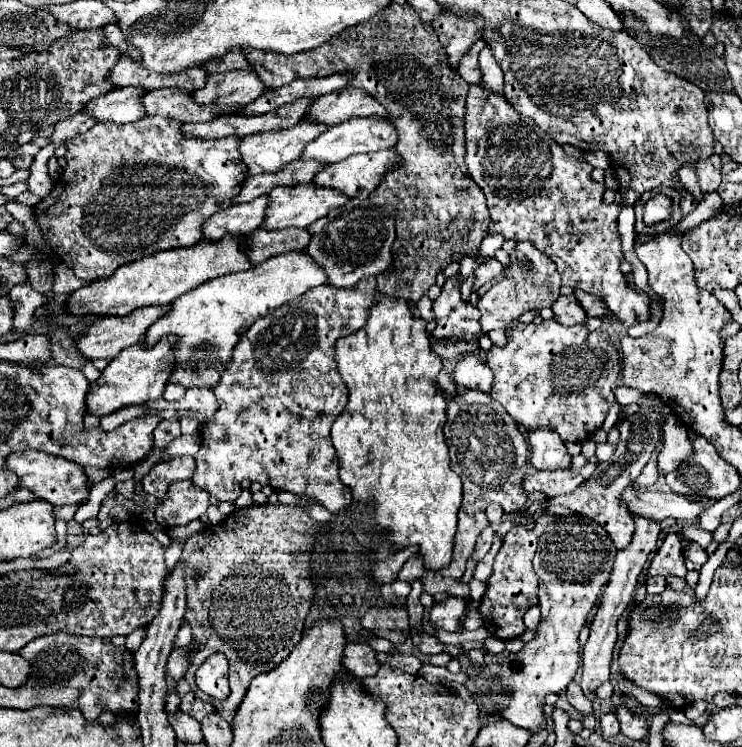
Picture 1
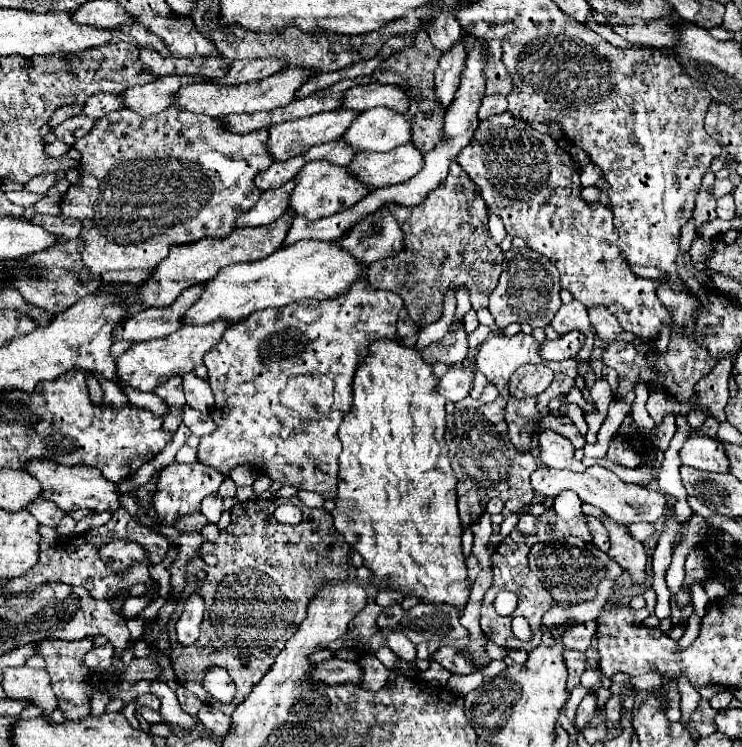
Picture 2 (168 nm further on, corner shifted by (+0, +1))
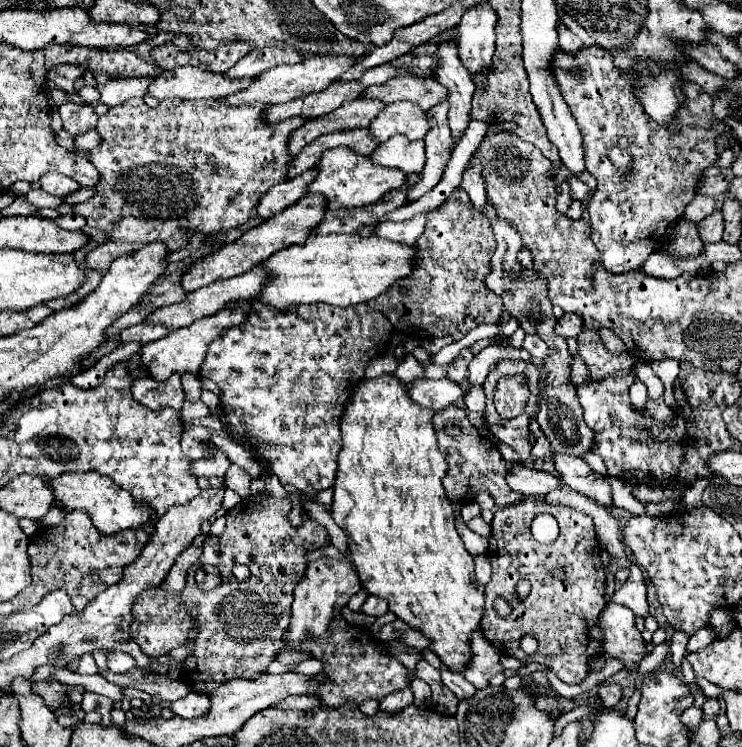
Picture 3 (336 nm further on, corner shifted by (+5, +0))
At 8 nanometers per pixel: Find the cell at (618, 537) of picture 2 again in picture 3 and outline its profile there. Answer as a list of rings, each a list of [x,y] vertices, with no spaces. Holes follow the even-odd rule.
[[[630,564],[630,578],[612,594],[612,602],[622,604],[634,612],[634,616],[648,618],[648,602],[646,602],[646,582],[642,578],[642,568]]]

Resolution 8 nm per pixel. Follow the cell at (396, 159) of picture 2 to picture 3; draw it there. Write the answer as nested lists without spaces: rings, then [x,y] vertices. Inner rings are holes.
[[[396,134],[394,138],[388,138],[386,142],[382,142],[380,148],[370,154],[370,158],[382,166],[400,168],[406,174],[412,174],[412,172],[418,174],[426,164],[424,140],[410,142],[406,136]]]

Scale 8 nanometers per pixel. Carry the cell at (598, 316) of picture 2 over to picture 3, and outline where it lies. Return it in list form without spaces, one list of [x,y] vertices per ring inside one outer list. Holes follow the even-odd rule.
[[[600,328],[598,330],[600,332],[600,338],[602,338],[602,342],[604,342],[604,346],[608,348],[608,352],[612,352],[612,354],[622,354],[626,348],[624,348],[624,342],[612,332],[612,330],[606,330],[606,328]]]

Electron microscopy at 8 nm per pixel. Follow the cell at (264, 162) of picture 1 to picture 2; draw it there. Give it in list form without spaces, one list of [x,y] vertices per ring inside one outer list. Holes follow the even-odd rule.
[[[335,109],[335,111],[327,111],[327,113],[319,113],[319,115],[311,115],[307,119],[295,119],[295,121],[285,121],[279,125],[269,127],[269,139],[265,143],[267,151],[271,153],[271,157],[275,161],[287,161],[291,157],[297,155],[305,155],[311,147],[315,145],[323,145],[329,141],[335,141],[341,137],[341,133],[345,133],[347,125],[351,125],[351,121],[357,117],[357,113],[351,111],[343,111],[343,109]]]

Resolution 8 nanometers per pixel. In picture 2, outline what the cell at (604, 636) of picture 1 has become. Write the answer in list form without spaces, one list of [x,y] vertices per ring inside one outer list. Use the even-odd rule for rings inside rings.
[[[591,691],[591,693],[585,695],[585,699],[577,707],[577,717],[575,717],[575,727],[577,729],[583,729],[585,725],[589,725],[595,707],[597,707],[597,693]]]

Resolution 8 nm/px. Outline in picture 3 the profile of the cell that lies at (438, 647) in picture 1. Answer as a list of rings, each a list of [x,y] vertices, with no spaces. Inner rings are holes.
[[[440,670],[442,672],[442,682],[456,694],[458,700],[466,700],[472,698],[476,688],[466,682],[466,678],[462,678],[462,674],[450,674],[450,670]]]

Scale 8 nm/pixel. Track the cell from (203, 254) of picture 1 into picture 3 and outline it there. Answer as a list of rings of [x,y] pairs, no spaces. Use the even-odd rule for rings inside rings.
[[[306,194],[306,198],[300,198],[294,206],[286,208],[282,214],[276,214],[274,218],[250,228],[236,242],[226,244],[220,250],[212,252],[210,256],[204,256],[204,258],[196,260],[190,268],[190,272],[182,276],[182,286],[188,292],[192,292],[192,290],[198,290],[202,286],[208,286],[208,284],[216,282],[218,278],[240,276],[240,274],[252,270],[254,266],[258,266],[260,262],[268,260],[274,252],[284,250],[292,244],[304,244],[306,238],[312,234],[312,230],[320,226],[322,218],[324,218],[324,212],[326,212],[326,198],[322,194]]]

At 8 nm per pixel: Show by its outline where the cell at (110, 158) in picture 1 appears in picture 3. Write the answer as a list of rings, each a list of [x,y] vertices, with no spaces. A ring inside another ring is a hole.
[[[130,98],[108,110],[98,118],[96,132],[102,144],[88,152],[90,162],[100,170],[98,194],[88,202],[76,204],[74,212],[88,220],[88,226],[100,228],[110,234],[110,240],[96,246],[88,256],[90,268],[106,272],[110,264],[128,252],[134,252],[150,242],[164,242],[170,252],[188,246],[182,228],[190,232],[202,230],[204,234],[218,234],[238,228],[250,218],[258,200],[276,184],[288,180],[288,166],[292,156],[288,152],[290,134],[300,128],[306,118],[290,118],[278,124],[262,122],[268,106],[240,104],[232,106],[226,100],[180,100],[172,98],[158,108],[148,108],[142,98]]]

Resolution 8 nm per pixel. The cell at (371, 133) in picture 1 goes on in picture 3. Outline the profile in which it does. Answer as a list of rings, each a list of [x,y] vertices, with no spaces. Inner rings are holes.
[[[416,102],[388,104],[370,124],[370,134],[378,142],[386,142],[386,138],[394,134],[404,134],[410,140],[422,140],[428,130],[428,114]]]

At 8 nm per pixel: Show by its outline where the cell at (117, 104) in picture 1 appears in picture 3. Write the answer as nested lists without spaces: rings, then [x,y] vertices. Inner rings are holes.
[[[182,66],[174,70],[162,70],[162,74],[150,84],[148,94],[164,98],[226,98],[244,90],[256,78],[228,78],[226,74],[214,74],[210,70],[198,70],[196,66]]]

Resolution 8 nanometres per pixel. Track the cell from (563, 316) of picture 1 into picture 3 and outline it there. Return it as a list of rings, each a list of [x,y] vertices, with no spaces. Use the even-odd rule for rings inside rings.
[[[565,313],[556,324],[556,332],[562,338],[576,338],[578,330],[583,328],[582,318],[575,313]]]

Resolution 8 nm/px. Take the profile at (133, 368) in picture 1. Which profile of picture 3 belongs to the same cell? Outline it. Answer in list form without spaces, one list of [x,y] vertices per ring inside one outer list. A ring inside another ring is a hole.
[[[226,308],[226,310],[220,310],[218,314],[214,314],[214,316],[210,316],[210,318],[200,318],[200,320],[194,322],[192,326],[186,326],[186,328],[182,328],[182,330],[174,330],[174,332],[170,332],[168,336],[164,336],[164,338],[160,338],[160,340],[154,340],[154,342],[150,342],[150,344],[144,344],[144,346],[142,346],[142,352],[140,352],[140,356],[142,356],[142,366],[144,366],[144,368],[150,372],[150,376],[152,376],[154,380],[158,380],[158,382],[168,380],[174,372],[180,372],[180,374],[184,374],[184,372],[198,374],[198,370],[200,370],[202,362],[204,362],[206,346],[208,346],[214,338],[222,336],[228,328],[244,324],[246,318],[248,318],[248,308],[246,308],[246,310],[242,310],[242,308]]]

